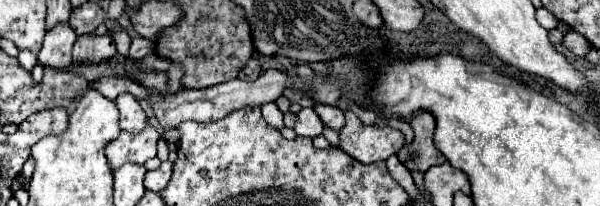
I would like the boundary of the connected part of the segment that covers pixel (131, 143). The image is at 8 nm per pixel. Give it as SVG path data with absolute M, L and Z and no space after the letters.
M147 124L145 130L137 134L129 134L127 130L121 130L121 134L105 146L105 154L109 158L111 170L117 170L125 162L145 164L149 158L155 158L157 140L159 140L159 132L151 124Z

